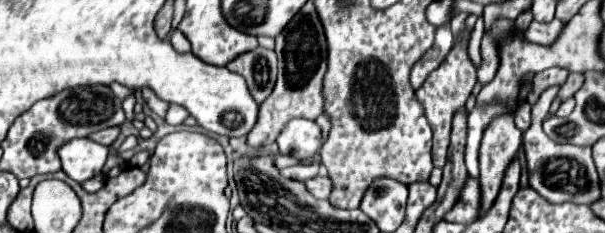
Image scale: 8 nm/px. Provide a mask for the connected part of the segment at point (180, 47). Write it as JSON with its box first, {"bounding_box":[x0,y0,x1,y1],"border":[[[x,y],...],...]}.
{"bounding_box":[169,30,191,52],"border":[[[173,30],[173,32],[171,32],[169,42],[171,42],[171,46],[173,46],[177,52],[189,52],[189,50],[191,50],[189,40],[187,40],[187,38],[183,36],[183,32],[179,32],[179,30]]]}

